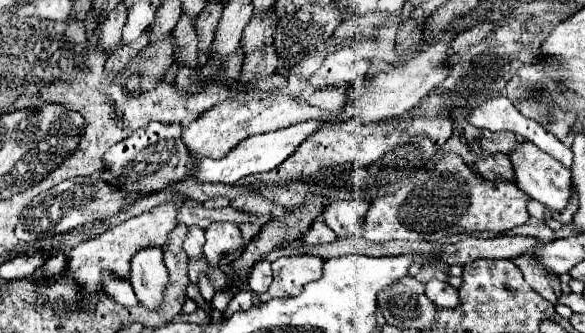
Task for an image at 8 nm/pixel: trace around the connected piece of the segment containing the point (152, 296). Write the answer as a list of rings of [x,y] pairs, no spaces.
[[[141,249],[131,261],[131,285],[139,303],[147,309],[157,309],[163,301],[167,283],[169,273],[163,263],[161,249]]]

